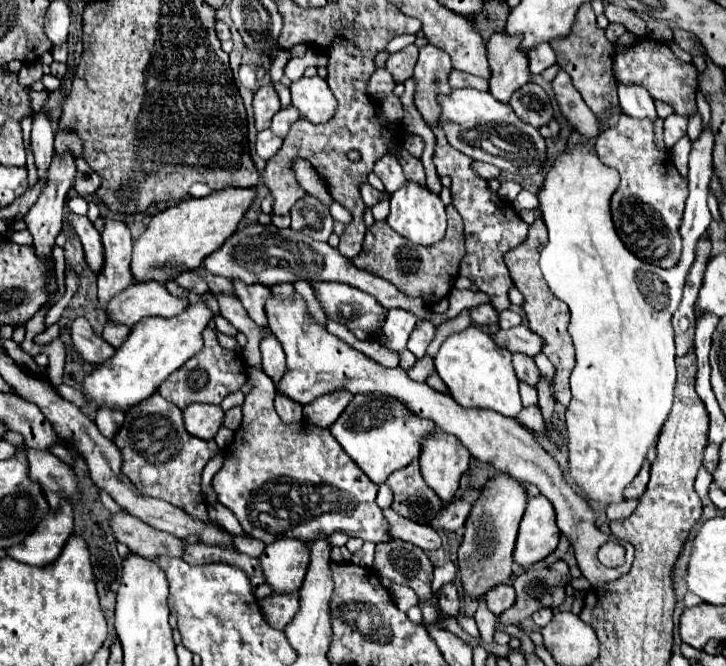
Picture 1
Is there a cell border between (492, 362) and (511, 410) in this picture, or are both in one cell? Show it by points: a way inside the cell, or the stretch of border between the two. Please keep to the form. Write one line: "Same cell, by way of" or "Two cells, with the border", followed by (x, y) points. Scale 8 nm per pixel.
Same cell, by way of (485, 377), (510, 407)

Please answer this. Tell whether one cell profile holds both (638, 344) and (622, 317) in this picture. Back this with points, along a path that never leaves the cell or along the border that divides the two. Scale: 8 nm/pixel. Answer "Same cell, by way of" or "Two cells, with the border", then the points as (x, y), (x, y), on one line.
Same cell, by way of (631, 330)

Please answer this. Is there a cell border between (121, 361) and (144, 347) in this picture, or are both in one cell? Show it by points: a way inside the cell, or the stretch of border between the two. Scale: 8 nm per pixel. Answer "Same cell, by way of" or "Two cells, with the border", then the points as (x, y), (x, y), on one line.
Same cell, by way of (133, 360)

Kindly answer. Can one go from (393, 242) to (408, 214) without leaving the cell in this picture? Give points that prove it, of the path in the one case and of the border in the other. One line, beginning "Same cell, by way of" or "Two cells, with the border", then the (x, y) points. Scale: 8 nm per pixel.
Two cells, with the border (386, 220), (389, 227), (399, 233), (401, 237), (405, 237), (405, 239), (417, 245), (430, 247), (441, 241), (445, 236), (448, 225), (446, 208)

